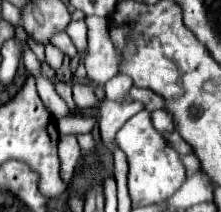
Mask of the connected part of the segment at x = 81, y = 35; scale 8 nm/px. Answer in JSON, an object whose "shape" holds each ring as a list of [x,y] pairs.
{"shape":[[[72,21],[72,23],[66,27],[66,33],[68,33],[70,39],[74,41],[74,45],[78,47],[78,57],[72,59],[72,69],[76,69],[78,61],[80,61],[80,53],[86,49],[86,37],[88,37],[86,21]]]}

